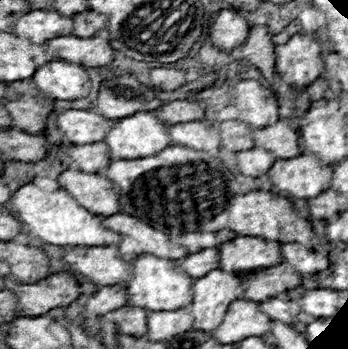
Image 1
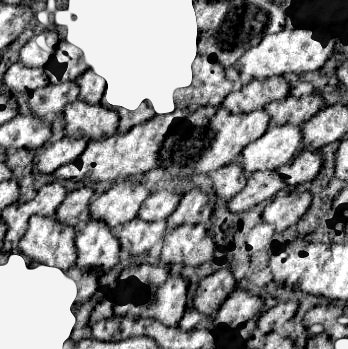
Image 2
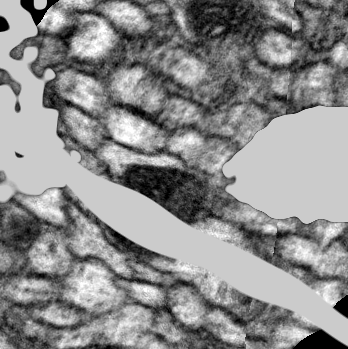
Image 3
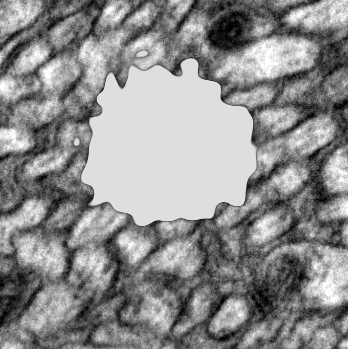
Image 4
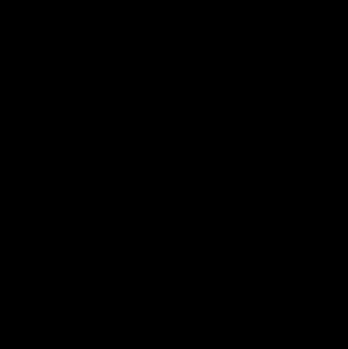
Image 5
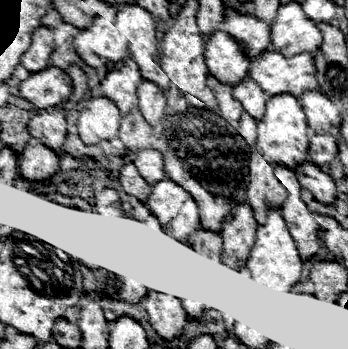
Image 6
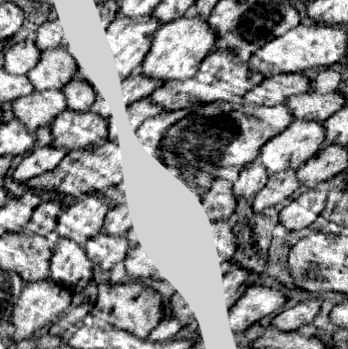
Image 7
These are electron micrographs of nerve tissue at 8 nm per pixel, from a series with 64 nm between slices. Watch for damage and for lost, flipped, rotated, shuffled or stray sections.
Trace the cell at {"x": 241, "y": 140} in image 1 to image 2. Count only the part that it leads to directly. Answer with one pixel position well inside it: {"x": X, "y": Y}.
{"x": 194, "y": 209}

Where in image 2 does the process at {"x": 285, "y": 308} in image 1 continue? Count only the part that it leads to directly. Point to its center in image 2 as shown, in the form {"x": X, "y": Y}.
{"x": 52, "y": 101}

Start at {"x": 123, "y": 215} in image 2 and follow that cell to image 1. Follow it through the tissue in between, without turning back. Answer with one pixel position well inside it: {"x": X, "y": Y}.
{"x": 308, "y": 175}

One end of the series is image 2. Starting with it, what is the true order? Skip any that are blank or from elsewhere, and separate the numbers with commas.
2, 7, 4, 3, 6, 1

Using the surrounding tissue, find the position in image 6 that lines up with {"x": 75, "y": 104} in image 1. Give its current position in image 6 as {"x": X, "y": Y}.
{"x": 143, "y": 318}

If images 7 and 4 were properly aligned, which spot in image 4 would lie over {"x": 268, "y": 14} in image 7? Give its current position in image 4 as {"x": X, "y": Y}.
{"x": 245, "y": 21}

